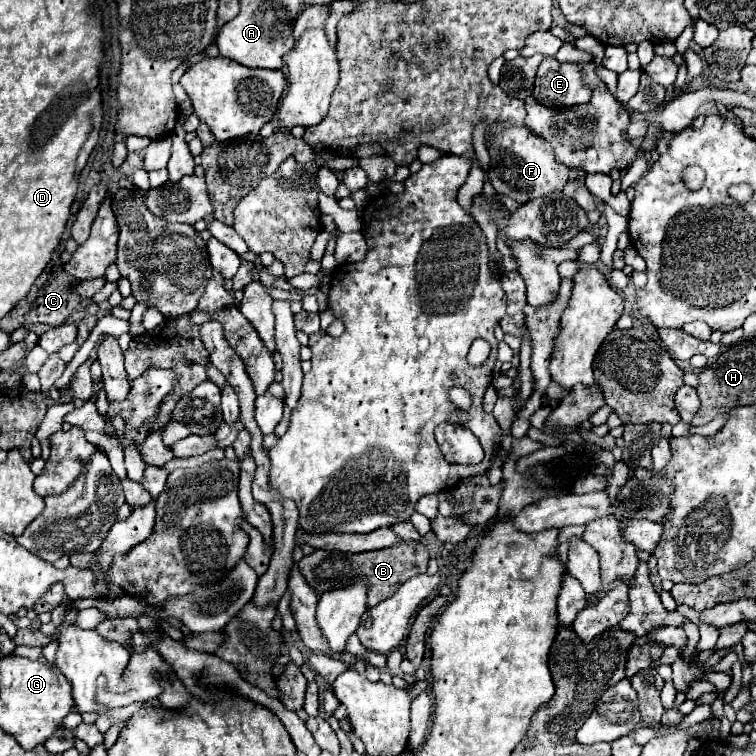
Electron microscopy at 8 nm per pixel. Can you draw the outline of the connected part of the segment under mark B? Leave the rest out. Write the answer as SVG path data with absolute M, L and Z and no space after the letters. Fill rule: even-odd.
M404 541L402 545L388 547L384 551L370 551L370 553L340 553L340 551L314 549L314 553L302 557L298 567L300 567L300 573L304 575L306 583L318 595L322 595L324 591L330 591L330 589L364 583L368 587L368 607L374 607L380 601L394 595L396 589L410 577L414 577L418 573L426 573L428 551L422 543L416 543L416 541Z

